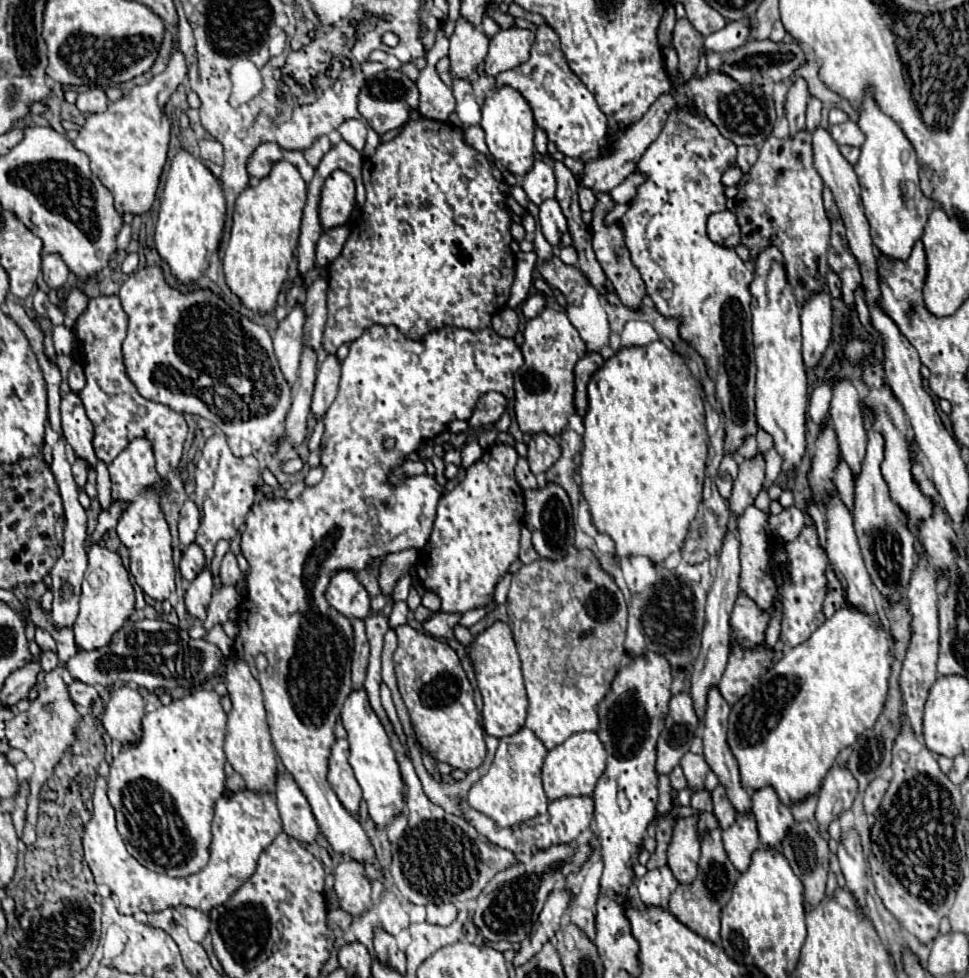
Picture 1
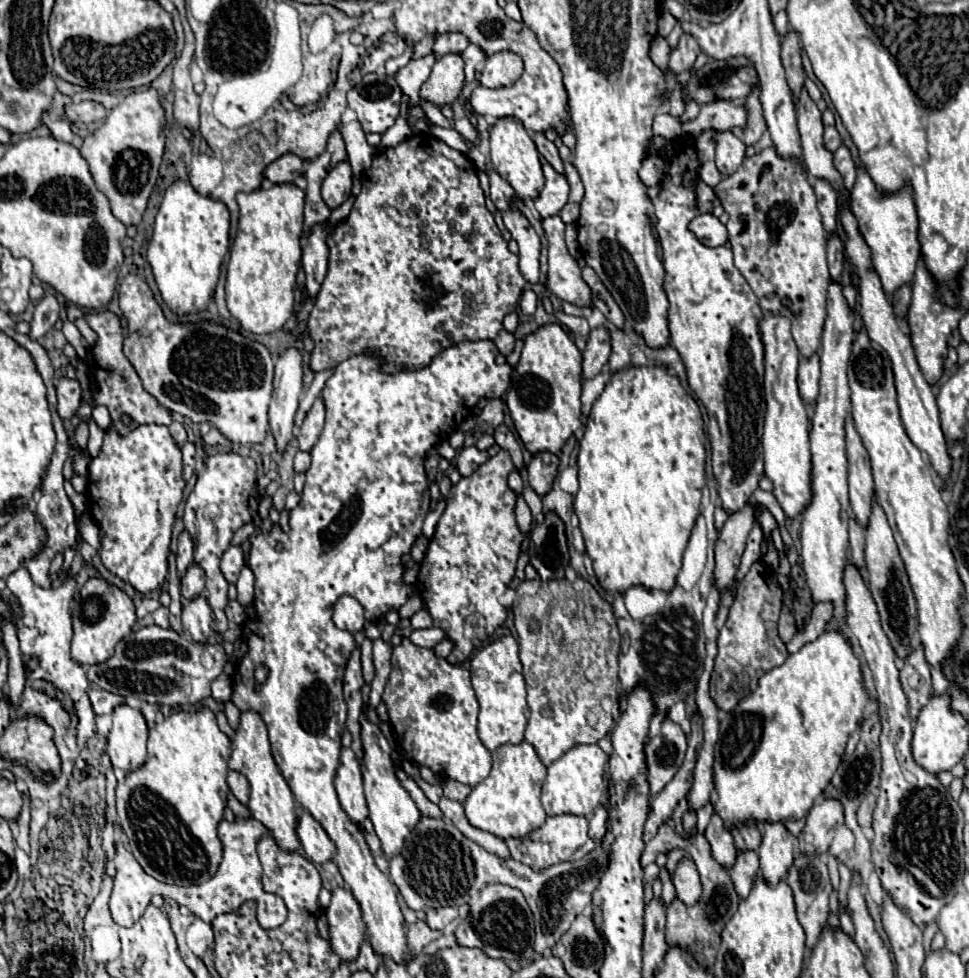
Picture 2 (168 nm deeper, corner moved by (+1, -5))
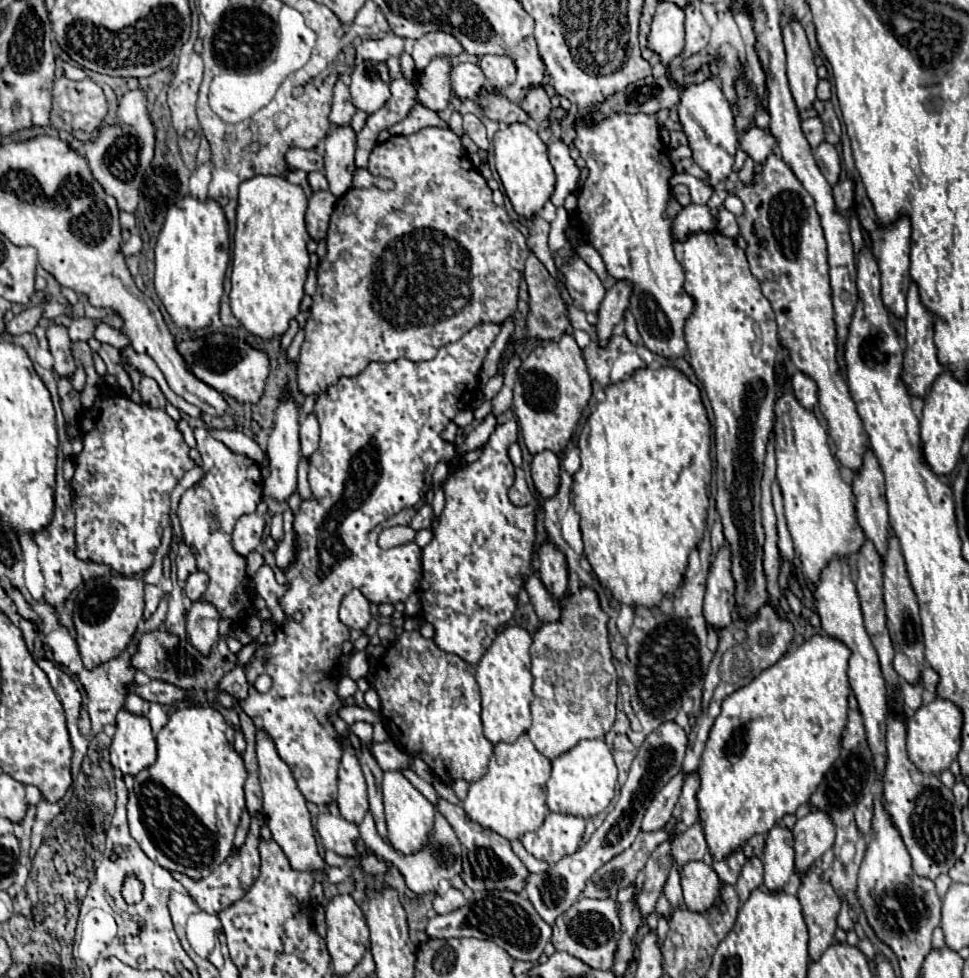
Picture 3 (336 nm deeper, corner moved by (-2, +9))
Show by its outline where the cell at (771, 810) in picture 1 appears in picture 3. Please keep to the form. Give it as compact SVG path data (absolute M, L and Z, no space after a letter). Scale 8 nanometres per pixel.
M774 826L768 832L762 862L764 862L764 888L784 890L790 876L794 874L794 838L790 830Z

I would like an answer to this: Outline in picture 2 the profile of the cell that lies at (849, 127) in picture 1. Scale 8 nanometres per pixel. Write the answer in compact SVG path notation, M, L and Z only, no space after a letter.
M827 126L825 128L825 146L831 152L835 152L839 146L843 146L843 140L841 140L841 136L839 136L839 132L837 132L835 126Z

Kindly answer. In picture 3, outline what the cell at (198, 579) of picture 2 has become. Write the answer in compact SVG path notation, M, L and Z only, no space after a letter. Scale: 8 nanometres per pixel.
M198 570L198 572L190 574L190 578L186 580L186 584L184 584L184 592L186 592L186 596L188 596L192 602L198 602L198 600L202 598L206 586L208 586L208 576L206 576L204 572Z

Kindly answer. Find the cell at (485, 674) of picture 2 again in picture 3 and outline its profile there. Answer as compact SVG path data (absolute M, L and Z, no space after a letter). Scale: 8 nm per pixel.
M508 626L494 638L492 646L486 650L476 668L476 680L482 696L484 736L492 744L514 742L530 728L530 702L534 700L530 674L530 646L532 636L524 628Z

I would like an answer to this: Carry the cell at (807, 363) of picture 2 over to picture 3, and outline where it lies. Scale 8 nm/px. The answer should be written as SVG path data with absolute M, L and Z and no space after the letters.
M794 370L794 374L792 374L792 394L800 402L800 406L804 406L806 410L812 410L818 402L816 382L798 370Z

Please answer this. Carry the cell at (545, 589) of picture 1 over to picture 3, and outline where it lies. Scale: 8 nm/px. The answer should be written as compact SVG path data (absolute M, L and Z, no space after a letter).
M590 588L568 592L560 600L560 622L544 624L532 642L534 702L532 726L528 730L536 750L548 760L572 750L580 740L602 740L612 728L616 716L618 674L614 668L606 622L598 596Z

